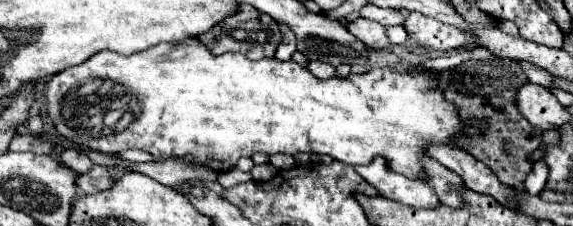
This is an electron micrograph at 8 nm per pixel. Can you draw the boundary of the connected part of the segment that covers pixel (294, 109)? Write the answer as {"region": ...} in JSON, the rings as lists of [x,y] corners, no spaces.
{"region":[[[193,37],[179,43],[157,43],[127,57],[101,51],[83,65],[53,75],[43,95],[47,117],[59,135],[85,149],[109,155],[135,147],[149,151],[157,159],[173,155],[185,157],[217,173],[233,169],[241,157],[251,157],[257,151],[267,155],[295,155],[299,151],[325,153],[347,165],[367,165],[373,157],[381,155],[393,171],[411,179],[423,179],[425,175],[421,175],[423,167],[419,163],[423,147],[433,139],[455,143],[453,137],[461,131],[457,111],[443,101],[433,81],[433,75],[427,73],[395,73],[391,69],[373,69],[363,75],[319,81],[309,75],[307,67],[295,61],[279,61],[273,57],[249,61],[241,53],[213,55]]]}

